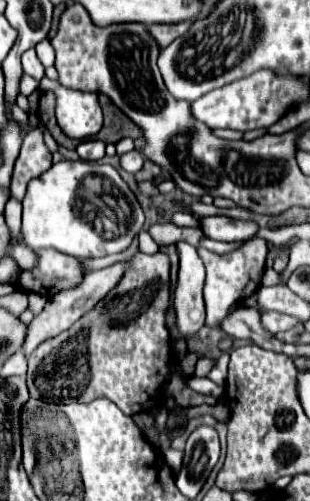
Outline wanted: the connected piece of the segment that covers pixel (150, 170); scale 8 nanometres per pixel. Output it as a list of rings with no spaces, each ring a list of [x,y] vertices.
[[[148,160],[144,162],[143,168],[136,173],[135,178],[138,182],[154,181],[157,177],[162,176],[162,169]]]

